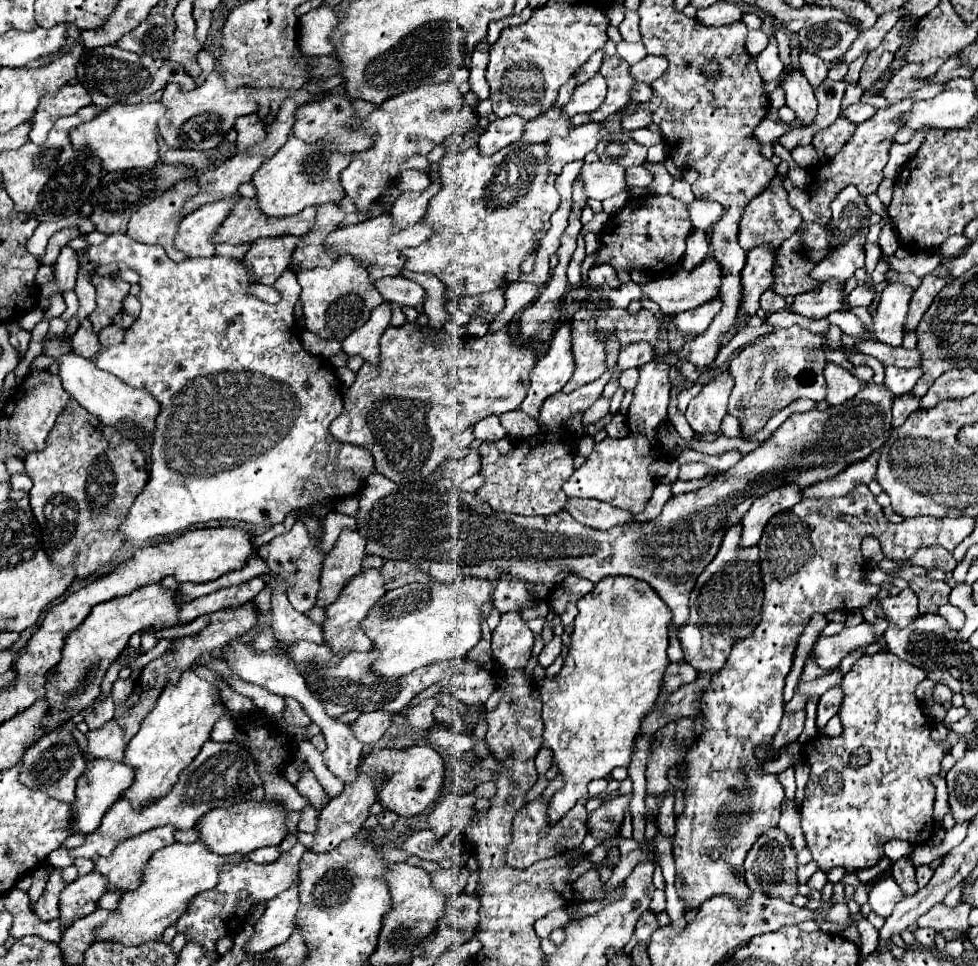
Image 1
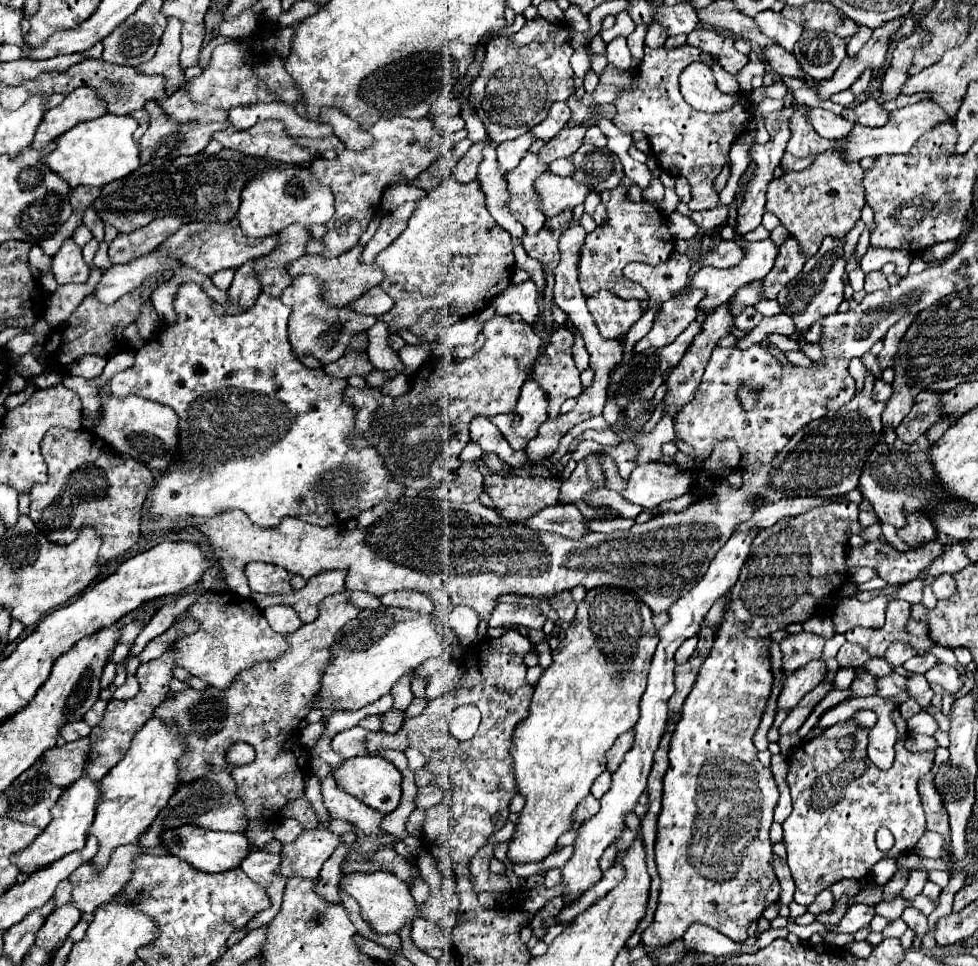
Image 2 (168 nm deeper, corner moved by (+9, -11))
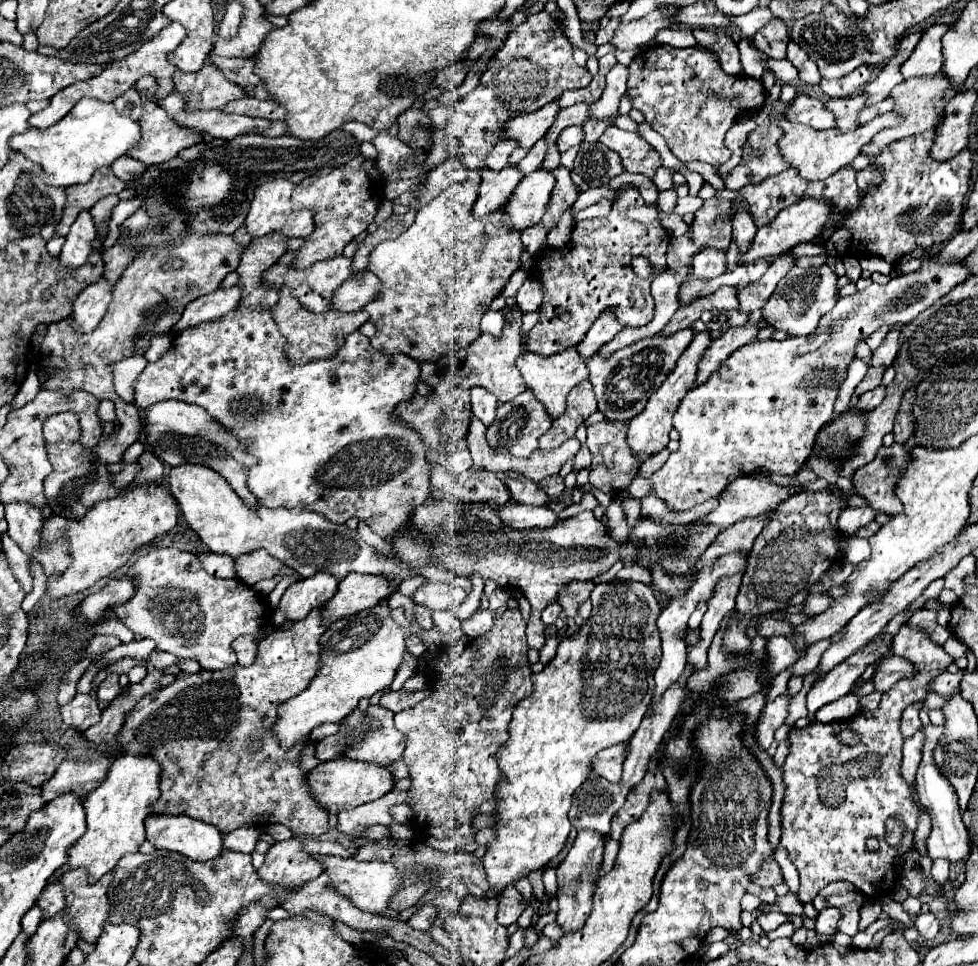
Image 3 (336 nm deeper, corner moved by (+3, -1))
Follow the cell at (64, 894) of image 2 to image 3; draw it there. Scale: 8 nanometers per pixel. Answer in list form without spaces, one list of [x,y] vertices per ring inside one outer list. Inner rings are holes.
[[[52,883],[44,889],[44,893],[40,895],[38,907],[42,909],[42,919],[52,917],[54,913],[58,913],[60,909],[64,909],[64,889],[62,883]]]

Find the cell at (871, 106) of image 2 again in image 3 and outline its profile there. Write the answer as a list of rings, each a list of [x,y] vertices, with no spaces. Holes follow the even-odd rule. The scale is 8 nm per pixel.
[[[858,95],[858,97],[844,97],[844,99],[828,99],[826,107],[834,113],[840,131],[854,131],[858,127],[856,117],[864,109],[864,103],[866,97]]]

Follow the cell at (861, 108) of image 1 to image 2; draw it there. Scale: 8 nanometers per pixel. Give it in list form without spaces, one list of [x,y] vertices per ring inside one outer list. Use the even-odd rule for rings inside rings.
[[[820,107],[808,111],[808,121],[814,127],[814,131],[824,139],[840,139],[848,135],[848,131],[854,127],[852,121],[846,121],[844,117],[834,115],[832,111]]]

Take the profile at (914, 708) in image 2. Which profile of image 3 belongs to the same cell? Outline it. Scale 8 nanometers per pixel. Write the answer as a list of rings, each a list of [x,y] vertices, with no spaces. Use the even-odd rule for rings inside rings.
[[[916,701],[912,705],[908,705],[908,709],[902,713],[902,735],[904,737],[912,737],[914,731],[920,727],[920,709],[922,709],[922,701]]]

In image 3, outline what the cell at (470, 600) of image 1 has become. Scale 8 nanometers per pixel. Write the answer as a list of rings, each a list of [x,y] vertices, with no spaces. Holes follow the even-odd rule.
[[[376,605],[334,621],[320,639],[318,675],[306,691],[278,707],[278,721],[272,731],[280,739],[282,747],[292,747],[320,723],[340,723],[356,709],[360,699],[368,699],[380,689],[390,687],[398,667],[404,661],[406,637],[406,627],[392,619],[388,605]]]

